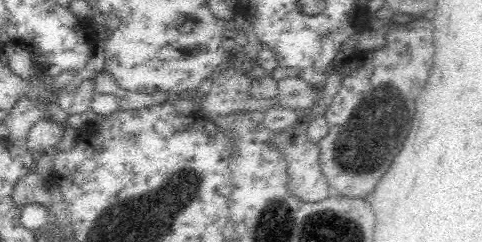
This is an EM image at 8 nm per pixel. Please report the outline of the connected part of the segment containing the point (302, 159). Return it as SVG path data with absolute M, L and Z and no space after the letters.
M276 145L288 160L288 191L302 202L315 203L327 199L325 176L320 170L319 146Z

